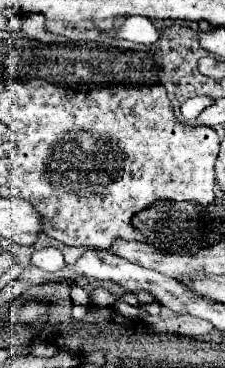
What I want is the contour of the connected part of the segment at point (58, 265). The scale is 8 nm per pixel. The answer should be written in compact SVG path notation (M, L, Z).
M54 247L35 250L31 256L31 264L35 264L37 268L41 268L45 272L59 272L61 268L65 268L65 260L63 260L61 250Z

